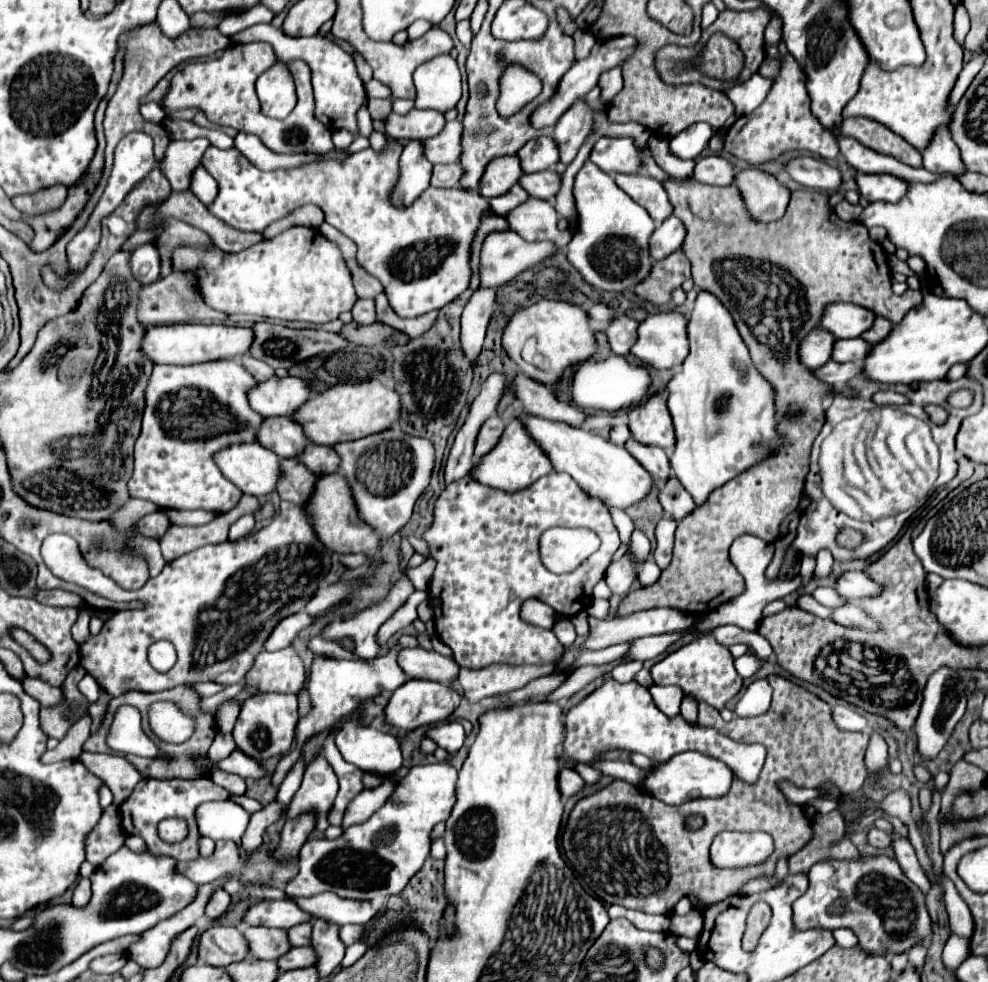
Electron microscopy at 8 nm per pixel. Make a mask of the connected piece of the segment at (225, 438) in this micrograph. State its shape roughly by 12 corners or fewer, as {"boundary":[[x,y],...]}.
{"boundary":[[237,360],[155,366],[129,496],[229,512],[213,454],[255,442]]}

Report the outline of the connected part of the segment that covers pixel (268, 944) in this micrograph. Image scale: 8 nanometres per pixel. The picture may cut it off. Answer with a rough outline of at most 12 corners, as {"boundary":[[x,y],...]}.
{"boundary":[[257,926],[243,934],[253,958],[277,960],[291,948],[287,932]]}

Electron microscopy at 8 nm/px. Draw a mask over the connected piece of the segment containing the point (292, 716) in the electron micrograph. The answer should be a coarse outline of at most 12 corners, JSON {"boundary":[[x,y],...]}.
{"boundary":[[253,694],[233,728],[249,758],[285,756],[297,696]]}

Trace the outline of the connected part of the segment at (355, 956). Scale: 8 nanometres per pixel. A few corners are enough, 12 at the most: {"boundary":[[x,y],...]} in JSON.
{"boundary":[[367,940],[347,948],[341,966],[351,966],[365,954]]}

